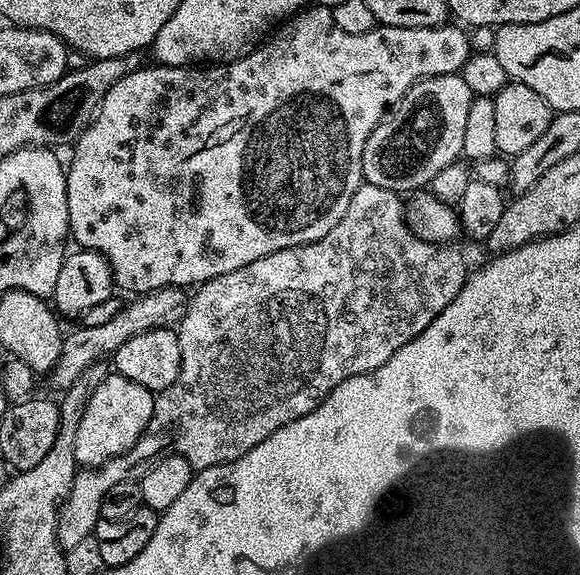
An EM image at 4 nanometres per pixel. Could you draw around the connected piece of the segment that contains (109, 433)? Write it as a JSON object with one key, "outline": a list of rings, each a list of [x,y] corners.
{"outline":[[[107,374],[104,382],[96,386],[96,394],[88,401],[88,410],[84,410],[84,418],[80,418],[80,427],[76,430],[76,462],[83,469],[101,468],[108,461],[123,456],[146,433],[148,422],[154,413],[155,393],[149,392],[144,386],[132,382],[117,374]]]}

